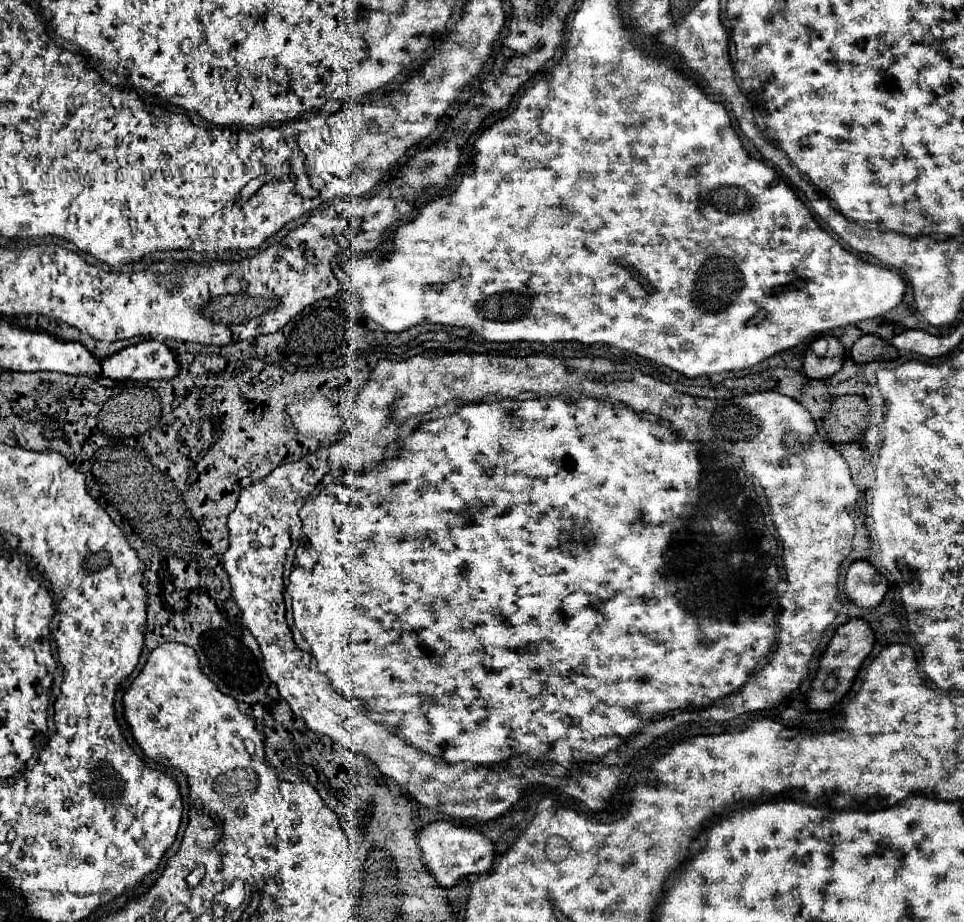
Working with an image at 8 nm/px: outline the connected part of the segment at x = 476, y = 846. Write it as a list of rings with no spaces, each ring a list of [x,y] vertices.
[[[435,821],[417,835],[427,869],[441,887],[453,887],[461,877],[471,873],[487,873],[493,865],[493,843],[475,829],[457,827],[449,821]]]

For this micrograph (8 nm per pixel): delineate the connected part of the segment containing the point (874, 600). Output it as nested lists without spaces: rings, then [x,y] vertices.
[[[853,561],[847,569],[845,575],[845,589],[847,589],[847,597],[863,609],[873,609],[881,603],[883,595],[889,589],[889,583],[885,577],[881,577],[875,583],[877,577],[877,569],[869,563],[869,561]]]

